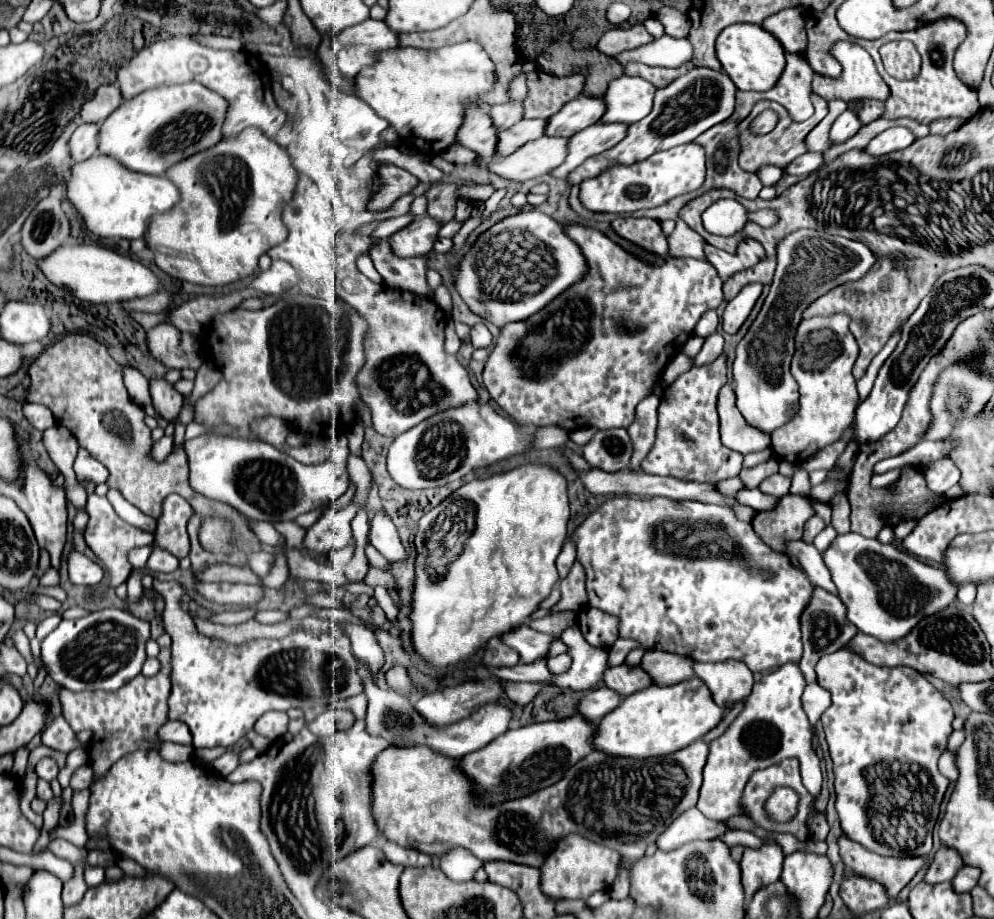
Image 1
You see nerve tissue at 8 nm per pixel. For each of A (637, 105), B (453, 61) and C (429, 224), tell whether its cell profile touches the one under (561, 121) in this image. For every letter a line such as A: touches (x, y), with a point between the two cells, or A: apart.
A: touches (604, 108)
B: apart
C: apart

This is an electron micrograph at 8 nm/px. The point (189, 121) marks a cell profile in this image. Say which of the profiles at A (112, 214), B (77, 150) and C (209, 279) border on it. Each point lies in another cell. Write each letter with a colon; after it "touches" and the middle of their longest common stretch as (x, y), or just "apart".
A: touches (128, 167)
B: touches (98, 139)
C: touches (194, 155)

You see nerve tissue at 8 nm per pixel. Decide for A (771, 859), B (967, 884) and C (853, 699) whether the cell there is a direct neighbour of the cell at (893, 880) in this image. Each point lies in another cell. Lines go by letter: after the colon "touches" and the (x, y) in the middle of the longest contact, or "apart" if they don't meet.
A: apart
B: apart
C: touches (878, 853)

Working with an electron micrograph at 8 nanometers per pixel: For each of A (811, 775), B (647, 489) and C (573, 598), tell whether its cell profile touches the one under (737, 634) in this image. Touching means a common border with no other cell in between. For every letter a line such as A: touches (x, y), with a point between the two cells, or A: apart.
A: touches (778, 667)
B: touches (671, 499)
C: touches (584, 581)

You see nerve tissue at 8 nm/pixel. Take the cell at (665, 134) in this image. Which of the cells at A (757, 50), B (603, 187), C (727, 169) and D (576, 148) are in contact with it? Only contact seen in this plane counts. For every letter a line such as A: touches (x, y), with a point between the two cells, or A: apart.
A: touches (730, 78)
B: touches (638, 161)
C: touches (713, 126)
D: touches (600, 153)

